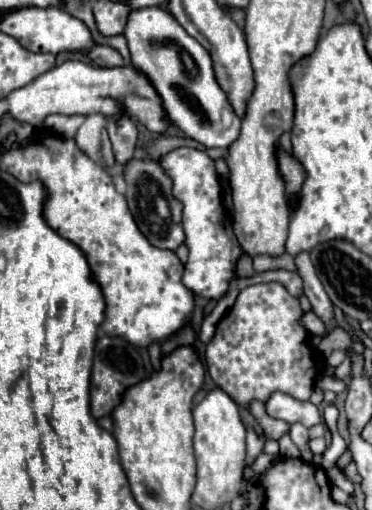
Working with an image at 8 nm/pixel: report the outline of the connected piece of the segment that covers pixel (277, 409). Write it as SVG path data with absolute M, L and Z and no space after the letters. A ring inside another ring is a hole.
M280 392L272 394L272 400L266 402L266 410L270 416L286 420L290 424L300 422L304 426L314 426L322 422L322 416L318 412L318 408L312 402L300 402L300 400L292 400L292 396L284 396Z

